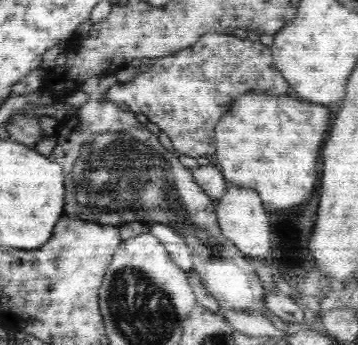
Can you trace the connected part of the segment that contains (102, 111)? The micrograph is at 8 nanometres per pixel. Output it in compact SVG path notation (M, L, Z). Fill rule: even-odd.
M94 96L79 107L75 114L57 120L57 131L52 135L56 138L56 146L48 157L59 163L63 175L67 177L67 189L65 189L67 215L77 217L79 220L118 227L131 221L171 226L171 229L183 236L191 248L195 271L201 276L207 292L217 299L221 307L261 314L269 313L269 308L265 306L266 287L259 281L261 270L255 267L257 264L252 262L250 257L244 256L231 240L225 239L213 206L214 199L197 185L192 170L183 166L179 158L159 142L158 136L135 116L136 113L132 111L121 111L119 104L105 102Z

